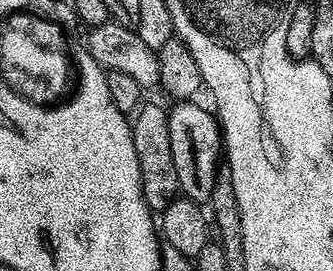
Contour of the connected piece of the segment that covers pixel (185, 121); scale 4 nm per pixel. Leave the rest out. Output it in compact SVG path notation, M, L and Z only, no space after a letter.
M190 99L169 109L171 156L175 158L175 171L179 171L181 193L191 201L205 203L213 190L217 166L223 157L223 130L216 116L197 103Z

